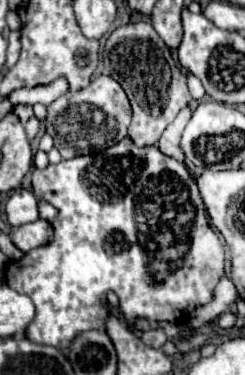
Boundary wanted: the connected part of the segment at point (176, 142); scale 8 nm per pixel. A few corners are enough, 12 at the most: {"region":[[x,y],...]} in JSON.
{"region":[[185,108],[167,126],[159,150],[183,162],[181,134],[191,118]]}

